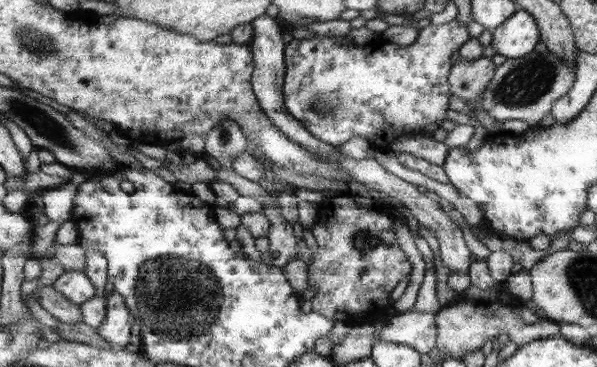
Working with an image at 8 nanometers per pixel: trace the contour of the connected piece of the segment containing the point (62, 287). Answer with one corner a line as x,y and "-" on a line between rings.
65,271
50,286
77,306
98,293
98,288
84,272

